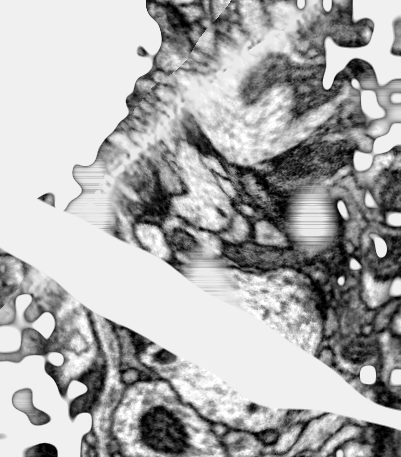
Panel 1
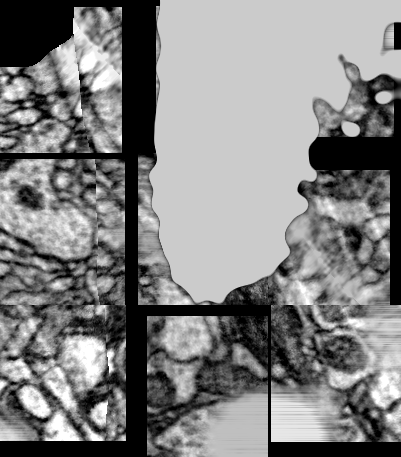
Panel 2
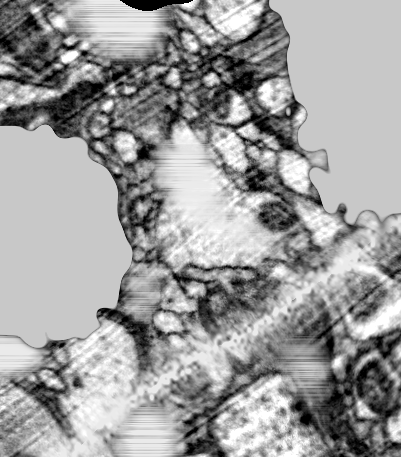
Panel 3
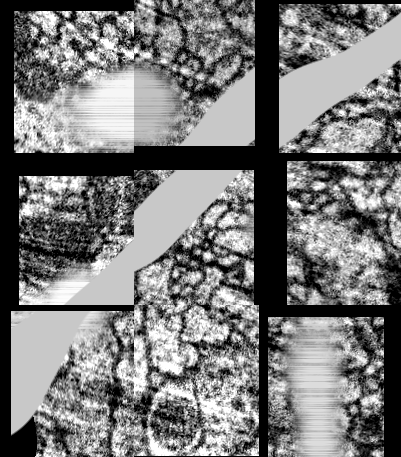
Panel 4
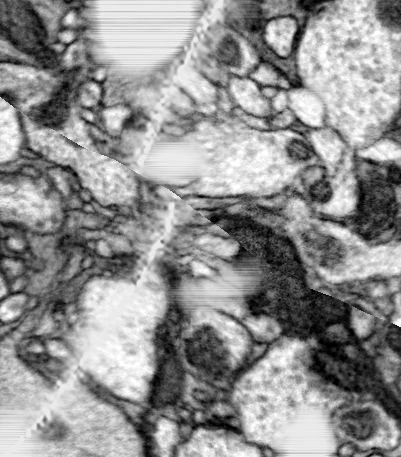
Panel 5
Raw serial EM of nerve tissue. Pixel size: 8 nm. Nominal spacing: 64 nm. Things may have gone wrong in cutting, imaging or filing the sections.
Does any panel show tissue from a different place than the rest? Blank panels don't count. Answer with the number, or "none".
4

